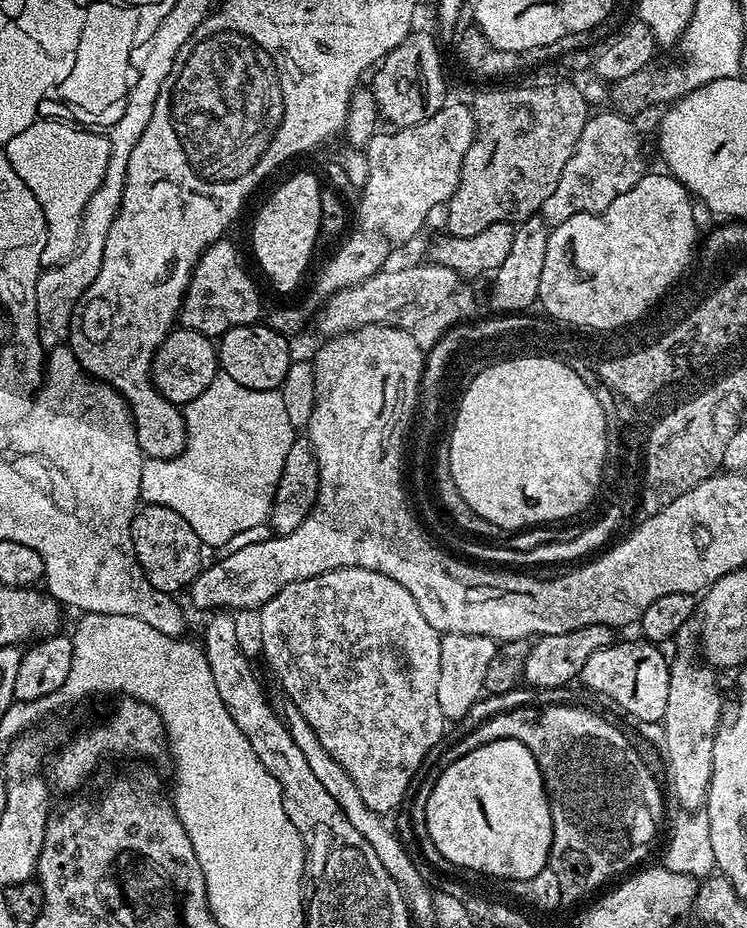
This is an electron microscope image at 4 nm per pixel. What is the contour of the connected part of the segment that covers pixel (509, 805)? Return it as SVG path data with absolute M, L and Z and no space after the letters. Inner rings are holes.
M499 740L478 746L445 768L445 772L430 793L426 803L426 826L439 853L457 869L469 868L484 876L497 876L500 880L530 882L548 867L552 845L552 819L548 796L544 793L543 776L534 754L517 740Z

